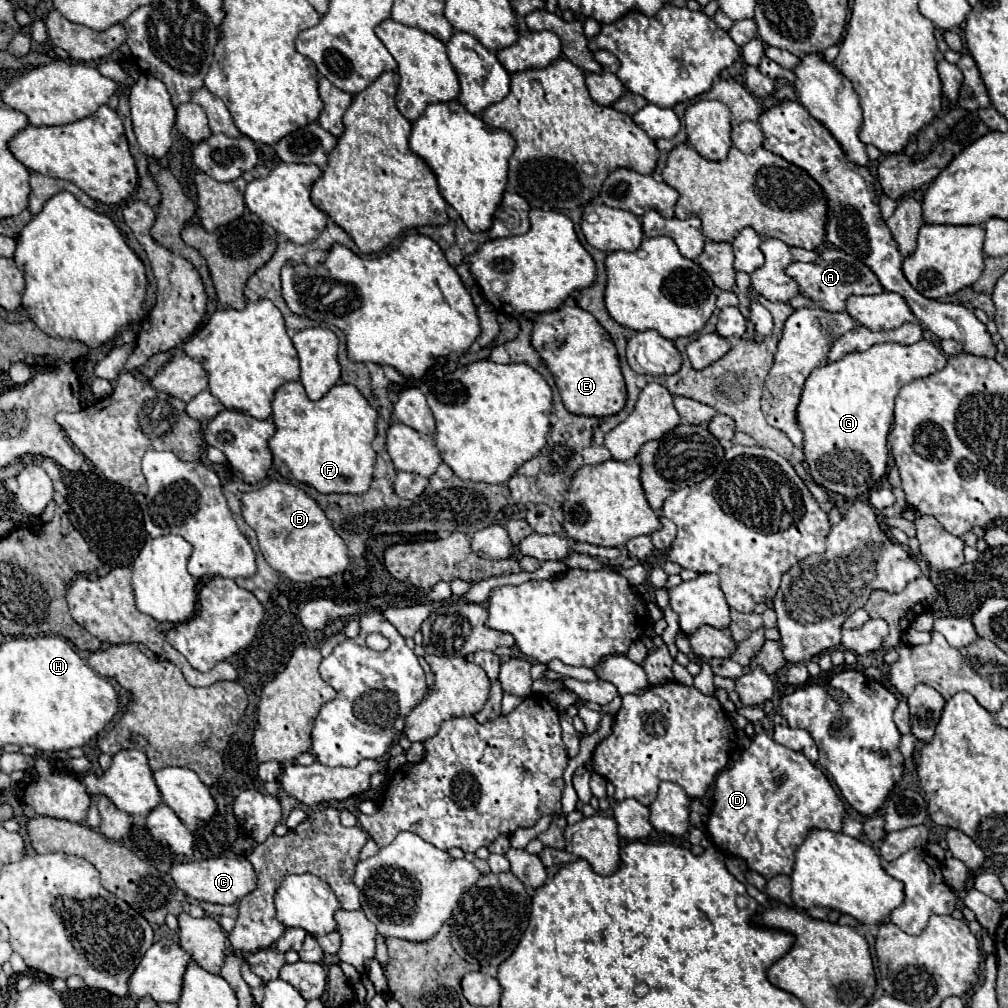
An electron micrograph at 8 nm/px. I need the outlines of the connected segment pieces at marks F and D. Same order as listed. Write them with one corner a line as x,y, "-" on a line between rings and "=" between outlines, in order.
286,382
274,392
272,400
272,420
276,424
274,436
268,440
270,454
274,456
274,468
290,482
302,482
316,488
322,494
362,494
368,490
376,452
372,450
372,440
376,436
376,410
366,402
366,398
352,384
336,384
318,402
308,400
304,386
300,382
=
760,732
742,752
738,762
720,772
714,782
714,808
708,820
708,834
714,844
748,862
748,868
766,880
792,872
794,852
812,828
842,830
844,804
824,772
802,754
776,744

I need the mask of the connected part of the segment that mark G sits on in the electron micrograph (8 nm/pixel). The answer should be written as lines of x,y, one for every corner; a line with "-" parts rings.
920,340
912,346
902,344
876,344
866,352
852,352
842,360
818,366
810,372
808,380
804,382
804,392
800,396
800,404
796,408
796,422
804,434
804,462
806,472
828,492
836,492
846,496
846,490
864,486
864,492
870,490
884,474
888,462
888,446
886,438
890,426
894,422
894,398
900,388
916,378
930,376
946,366
944,352
934,346
932,342

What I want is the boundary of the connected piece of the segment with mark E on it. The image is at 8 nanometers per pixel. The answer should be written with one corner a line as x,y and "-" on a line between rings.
562,306
554,312
538,314
532,322
532,348
536,348
554,376
568,412
598,418
618,414
626,404
626,384
616,346
598,320
578,306

